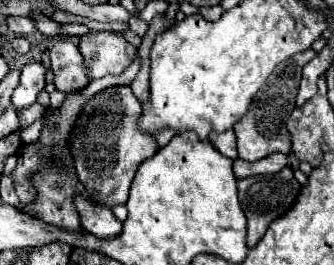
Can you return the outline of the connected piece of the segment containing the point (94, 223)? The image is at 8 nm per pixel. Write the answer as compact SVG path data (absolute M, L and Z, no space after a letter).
M76 197L76 209L80 213L82 227L98 239L112 239L122 233L122 223L106 207L98 207L84 197Z

